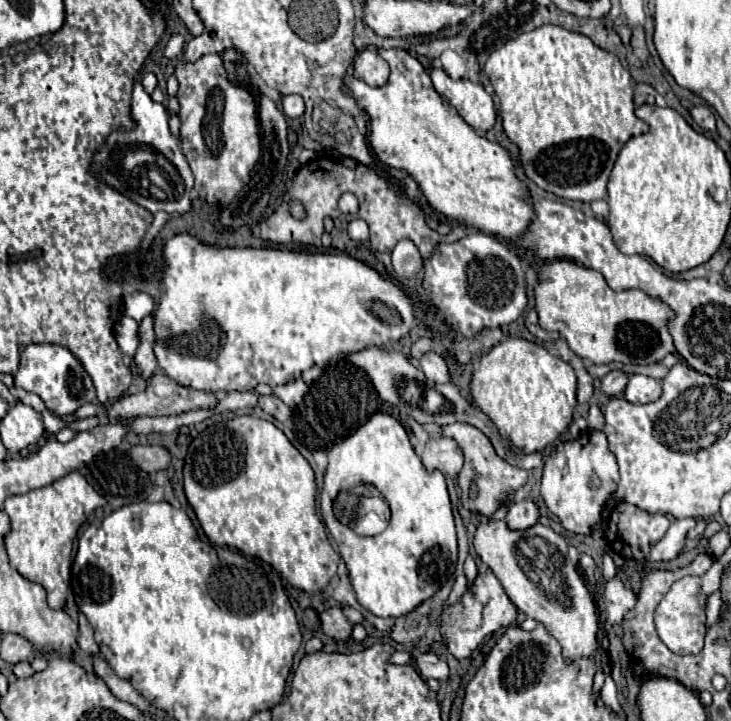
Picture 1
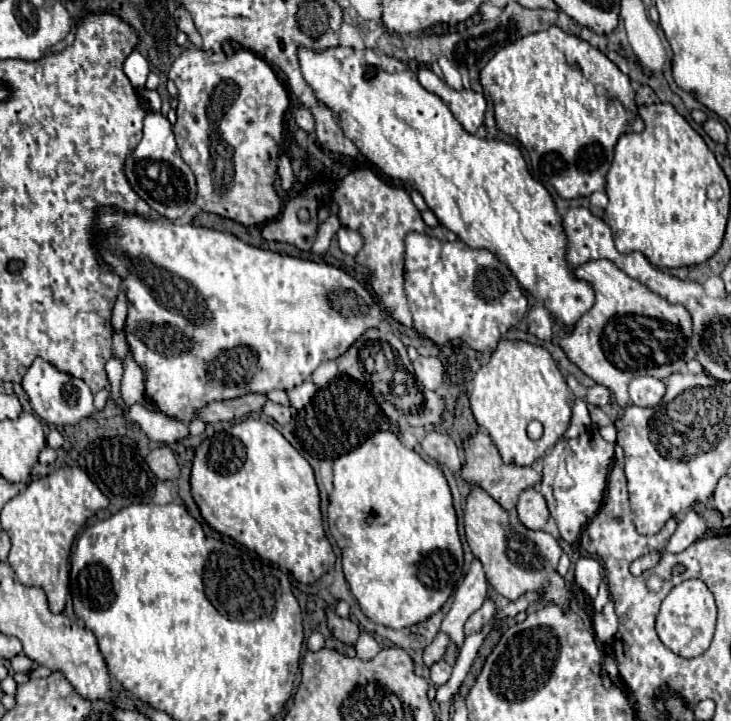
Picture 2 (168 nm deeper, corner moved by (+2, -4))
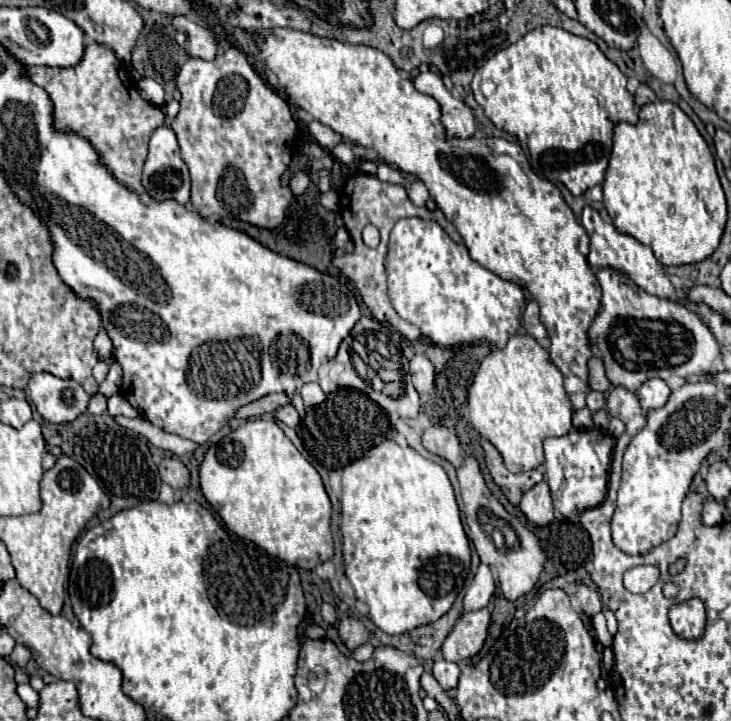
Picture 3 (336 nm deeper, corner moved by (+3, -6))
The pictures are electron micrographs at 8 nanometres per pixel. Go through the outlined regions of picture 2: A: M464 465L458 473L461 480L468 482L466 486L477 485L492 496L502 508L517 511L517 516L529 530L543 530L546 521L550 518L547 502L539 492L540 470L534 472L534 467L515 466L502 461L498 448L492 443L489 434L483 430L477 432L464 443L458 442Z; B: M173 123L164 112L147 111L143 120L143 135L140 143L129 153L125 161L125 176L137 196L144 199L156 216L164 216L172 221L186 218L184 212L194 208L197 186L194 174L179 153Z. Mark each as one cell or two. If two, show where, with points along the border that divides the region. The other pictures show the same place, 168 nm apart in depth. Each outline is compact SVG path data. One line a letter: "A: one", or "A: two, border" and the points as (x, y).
A: two, border (537, 487), (527, 487), (519, 495), (514, 509)
B: one

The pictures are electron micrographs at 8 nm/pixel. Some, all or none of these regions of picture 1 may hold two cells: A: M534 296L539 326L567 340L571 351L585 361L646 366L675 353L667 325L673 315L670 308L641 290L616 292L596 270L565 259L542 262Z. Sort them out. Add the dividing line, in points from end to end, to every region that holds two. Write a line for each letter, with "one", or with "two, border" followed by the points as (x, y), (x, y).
A: one

